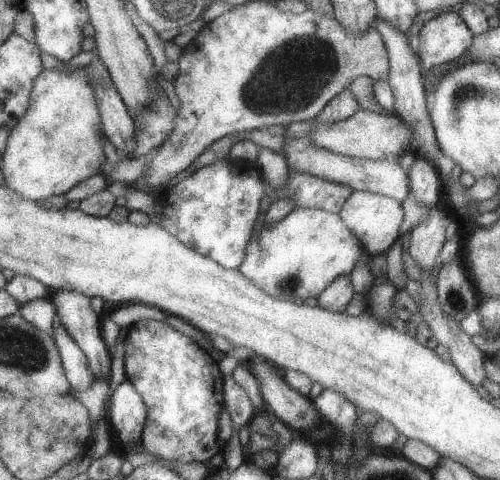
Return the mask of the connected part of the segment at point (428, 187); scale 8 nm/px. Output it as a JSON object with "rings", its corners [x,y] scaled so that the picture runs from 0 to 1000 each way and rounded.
{"rings":[[[832,325],[830,335],[820,352],[818,390],[822,402],[850,427],[870,429],[872,421],[880,417],[880,396],[890,392],[886,371],[874,356],[874,350],[852,329],[844,325]]]}

